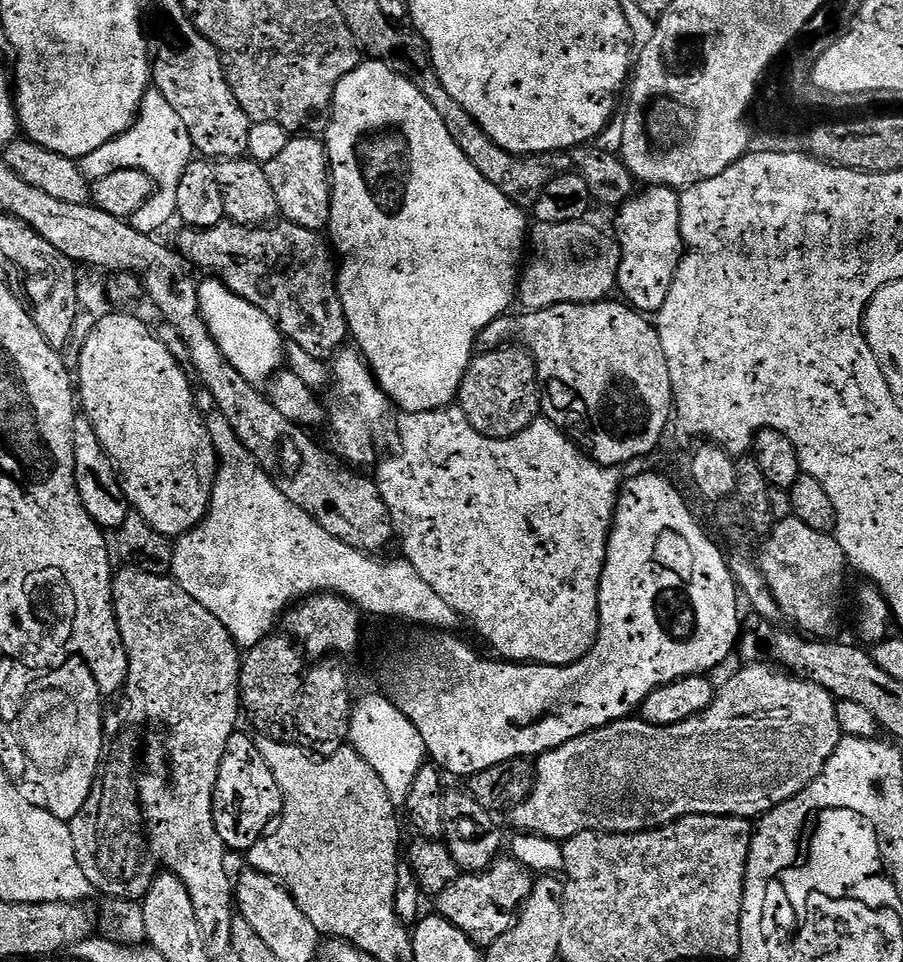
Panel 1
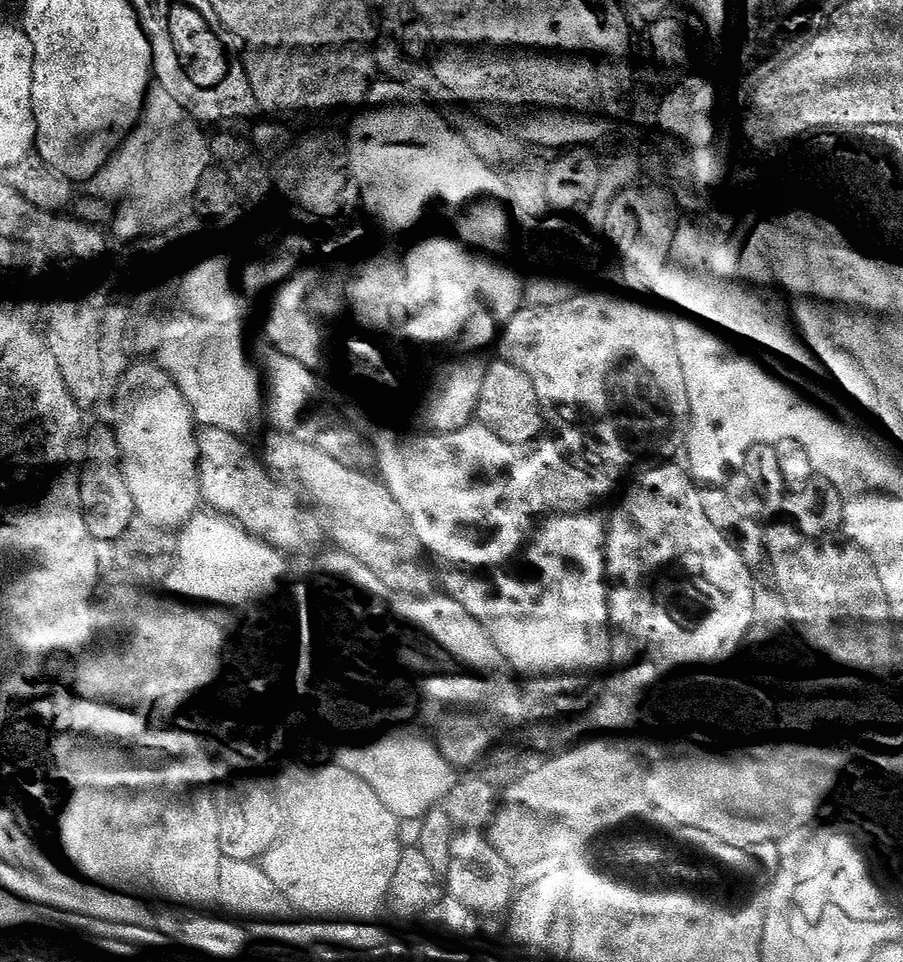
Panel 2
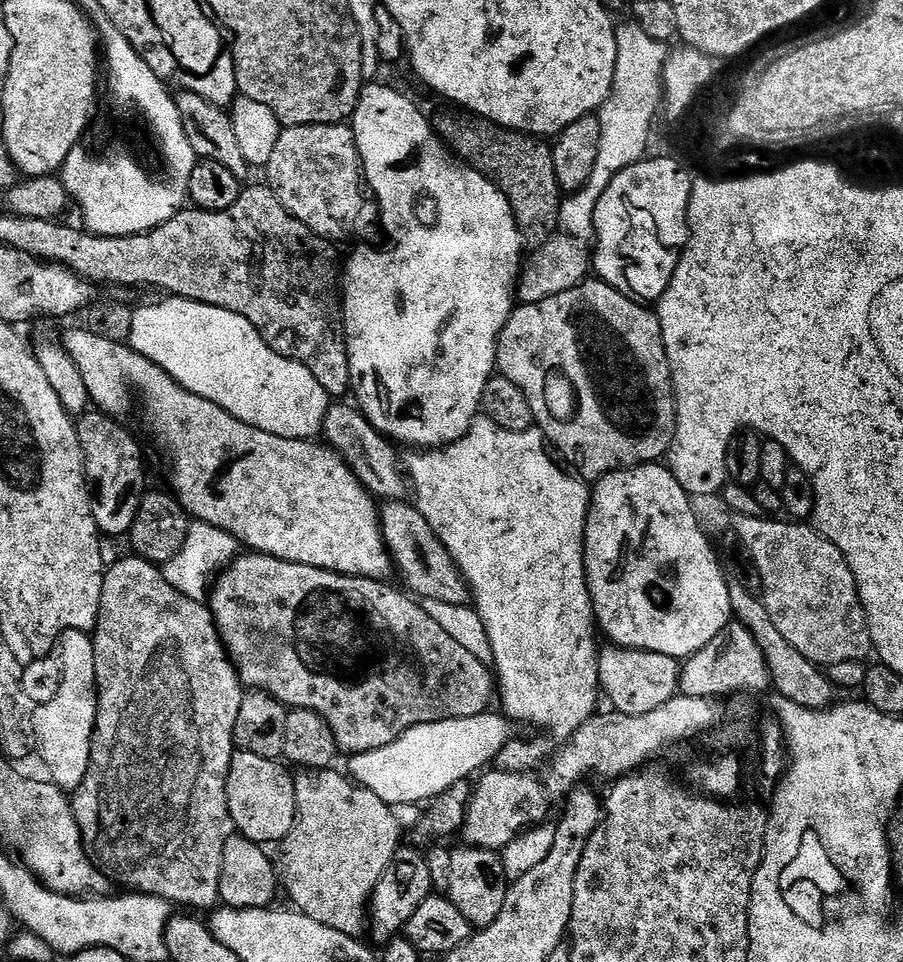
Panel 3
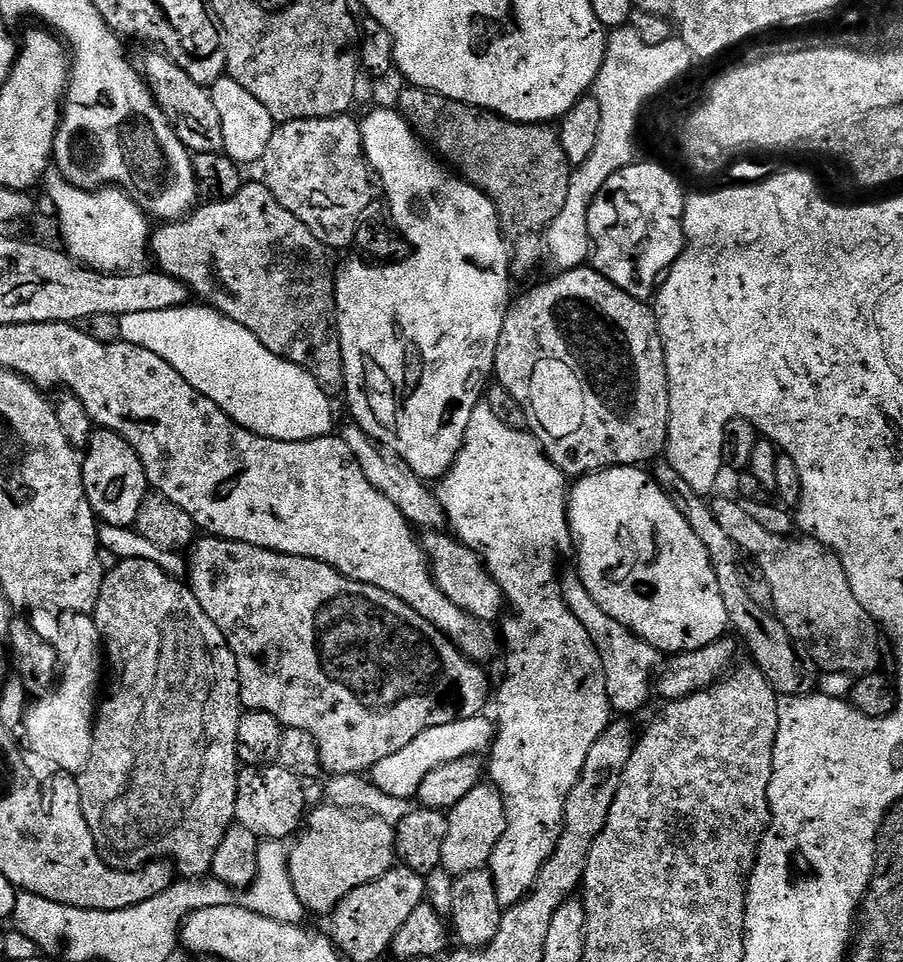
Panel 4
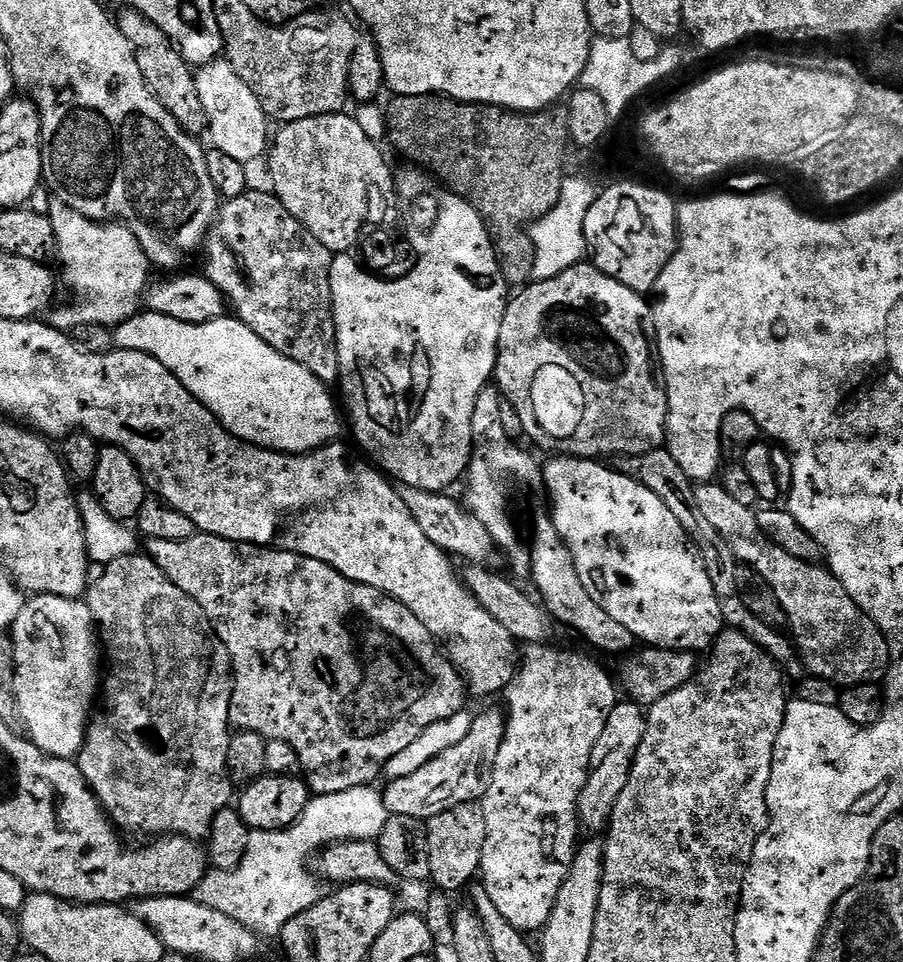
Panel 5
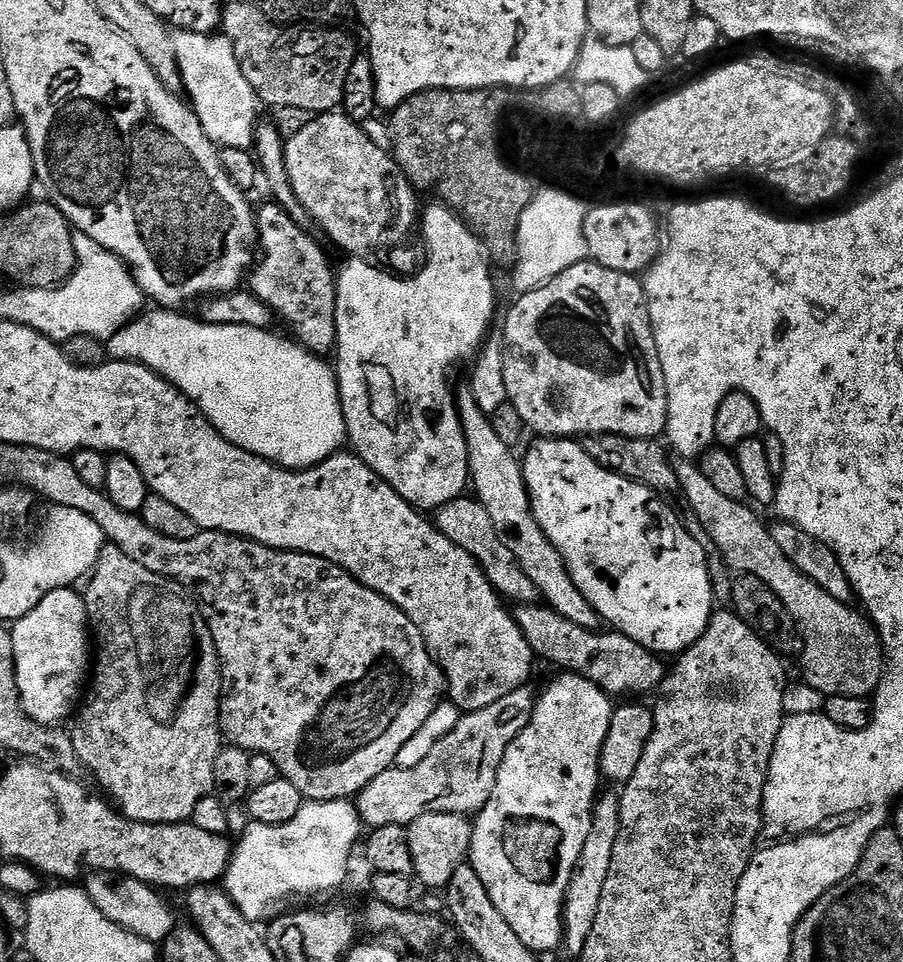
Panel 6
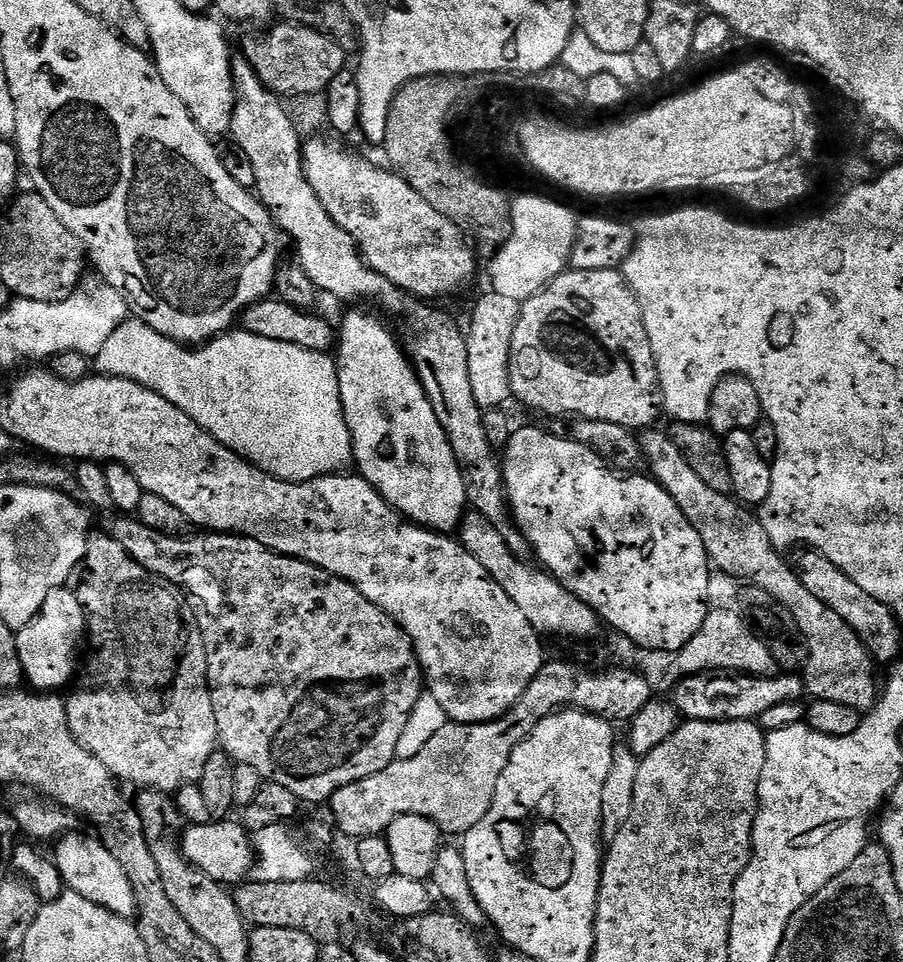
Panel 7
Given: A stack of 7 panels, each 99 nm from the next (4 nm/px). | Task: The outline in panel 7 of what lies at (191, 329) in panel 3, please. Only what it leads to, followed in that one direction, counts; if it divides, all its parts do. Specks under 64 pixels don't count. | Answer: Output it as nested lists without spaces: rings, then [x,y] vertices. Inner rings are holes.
[[[129,318],[106,338],[94,358],[94,368],[101,376],[126,376],[160,392],[166,402],[174,402],[182,414],[194,418],[222,446],[279,480],[301,484],[319,476],[343,473],[347,469],[344,467],[353,463],[352,435],[344,417],[338,370],[328,352],[302,350],[302,346],[258,338],[258,334],[243,330],[229,330],[199,346],[185,346]]]

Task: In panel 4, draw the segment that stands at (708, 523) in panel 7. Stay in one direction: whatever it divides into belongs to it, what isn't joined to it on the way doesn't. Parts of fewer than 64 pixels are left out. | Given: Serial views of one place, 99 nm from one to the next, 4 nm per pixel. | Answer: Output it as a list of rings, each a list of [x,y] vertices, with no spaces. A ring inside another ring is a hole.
[[[712,500],[710,504],[714,518],[734,538],[741,553],[756,556],[756,564],[760,567],[759,575],[767,580],[772,591],[772,608],[781,624],[792,637],[797,649],[821,673],[833,672],[834,674],[846,674],[853,678],[869,676],[872,672],[880,672],[880,640],[882,632],[872,615],[864,609],[862,602],[854,594],[850,586],[850,578],[842,566],[835,552],[829,552],[828,547],[811,538],[796,540],[792,536],[779,536],[770,534],[763,526],[754,522],[750,514],[746,514],[743,503],[735,504],[732,500]]]

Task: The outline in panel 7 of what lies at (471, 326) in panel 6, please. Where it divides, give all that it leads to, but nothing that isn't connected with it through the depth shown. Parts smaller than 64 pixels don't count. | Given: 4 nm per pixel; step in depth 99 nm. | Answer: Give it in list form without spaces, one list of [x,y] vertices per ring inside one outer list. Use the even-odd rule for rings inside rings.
[[[352,310],[352,313],[344,320],[344,325],[338,328],[338,348],[340,344],[340,356],[335,357],[336,369],[338,370],[338,382],[340,383],[340,397],[342,398],[342,406],[344,407],[344,417],[346,418],[346,426],[352,435],[352,455],[354,464],[359,475],[363,476],[366,482],[370,482],[370,486],[374,488],[380,497],[394,509],[400,513],[406,520],[418,524],[422,528],[428,528],[431,532],[443,532],[452,534],[459,529],[461,520],[466,515],[466,509],[469,507],[468,495],[466,494],[466,482],[462,478],[462,472],[458,466],[458,462],[454,458],[454,450],[450,446],[450,442],[446,438],[446,432],[442,430],[442,422],[438,422],[438,414],[434,414],[434,406],[430,406],[430,398],[424,392],[424,387],[420,384],[420,379],[416,376],[416,372],[412,369],[412,361],[408,358],[408,353],[396,341],[396,336],[379,320],[376,316],[367,316],[364,312],[356,312],[360,310]]]

